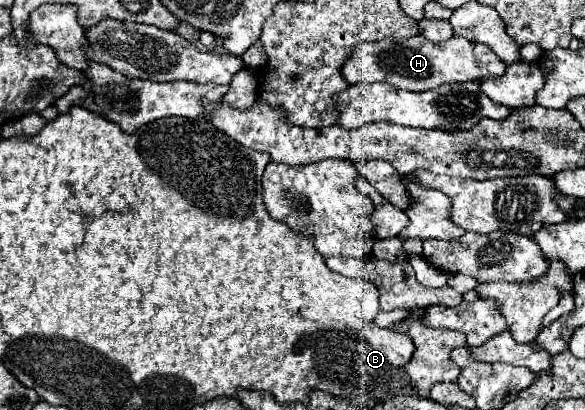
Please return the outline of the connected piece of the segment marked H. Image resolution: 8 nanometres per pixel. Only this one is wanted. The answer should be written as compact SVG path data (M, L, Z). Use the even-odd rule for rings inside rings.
M415 35L411 39L399 41L383 39L375 43L357 43L343 63L341 75L345 77L347 85L385 81L405 91L429 91L443 83L467 83L499 77L501 73L505 73L506 68L506 64L497 59L497 55L487 49L487 45L467 41L465 37L451 37L443 43L431 43L425 37Z

